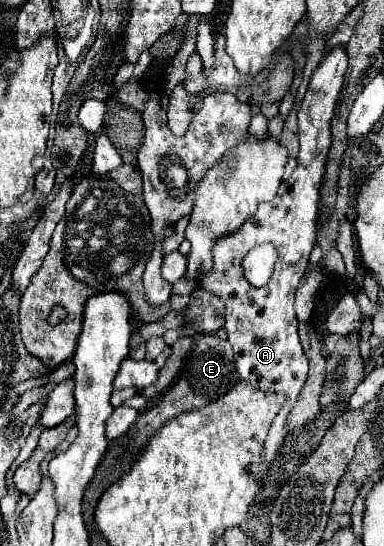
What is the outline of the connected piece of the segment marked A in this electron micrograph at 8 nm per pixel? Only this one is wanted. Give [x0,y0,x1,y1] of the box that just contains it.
[201,46,349,480]

